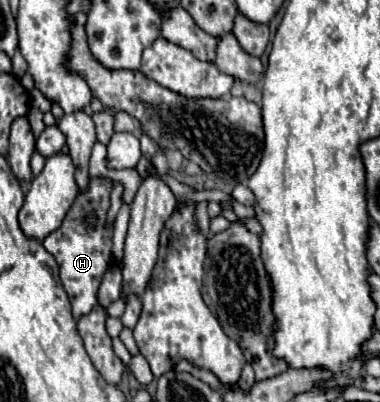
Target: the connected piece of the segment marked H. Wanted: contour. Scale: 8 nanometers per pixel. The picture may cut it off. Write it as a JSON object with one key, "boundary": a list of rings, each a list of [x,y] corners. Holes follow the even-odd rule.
{"boundary":[[[90,178],[88,188],[84,192],[78,192],[72,208],[62,220],[62,226],[50,232],[42,240],[44,248],[58,262],[60,280],[64,290],[70,296],[74,320],[88,314],[96,306],[98,286],[102,282],[104,272],[112,266],[112,226],[106,226],[106,214],[110,208],[110,192],[112,192],[112,180]],[[88,216],[92,216],[96,222],[88,222]]]}

